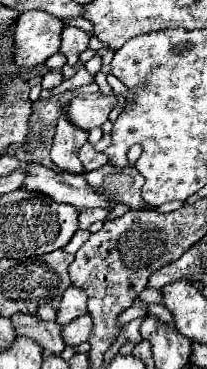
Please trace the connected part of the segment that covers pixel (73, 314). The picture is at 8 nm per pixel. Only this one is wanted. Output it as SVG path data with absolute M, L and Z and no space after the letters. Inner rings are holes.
M69 287L69 289L63 293L63 297L61 297L55 323L67 325L67 323L71 323L73 319L85 315L85 313L87 313L85 299L87 299L87 295L83 295L83 291L79 291L77 287Z

